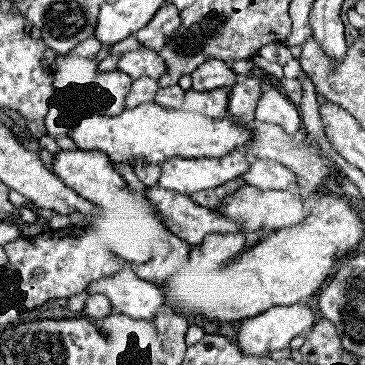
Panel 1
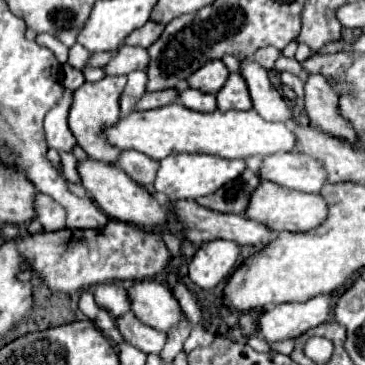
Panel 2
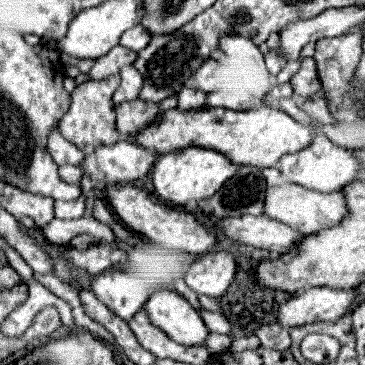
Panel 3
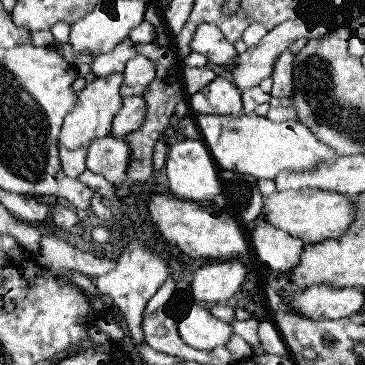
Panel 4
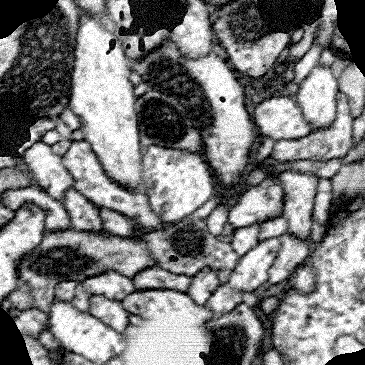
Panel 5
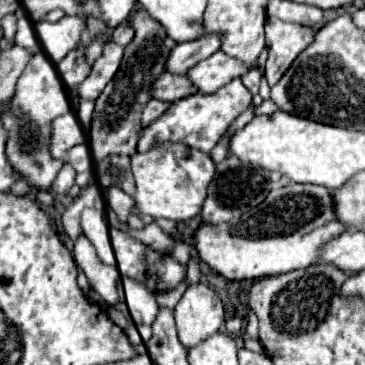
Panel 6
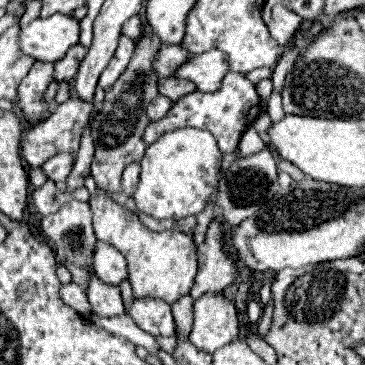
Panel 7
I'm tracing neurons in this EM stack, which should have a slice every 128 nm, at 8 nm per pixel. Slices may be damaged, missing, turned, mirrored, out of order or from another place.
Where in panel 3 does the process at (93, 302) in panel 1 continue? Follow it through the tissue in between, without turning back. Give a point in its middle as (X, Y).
(124, 294)

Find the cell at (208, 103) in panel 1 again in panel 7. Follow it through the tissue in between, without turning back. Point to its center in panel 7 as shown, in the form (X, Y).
(159, 107)

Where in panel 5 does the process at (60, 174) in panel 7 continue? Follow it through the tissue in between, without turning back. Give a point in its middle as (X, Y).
(202, 284)

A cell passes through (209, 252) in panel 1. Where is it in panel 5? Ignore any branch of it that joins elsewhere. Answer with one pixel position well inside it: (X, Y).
(281, 116)

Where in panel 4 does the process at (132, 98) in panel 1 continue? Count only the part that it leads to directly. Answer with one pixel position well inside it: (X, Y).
(140, 73)

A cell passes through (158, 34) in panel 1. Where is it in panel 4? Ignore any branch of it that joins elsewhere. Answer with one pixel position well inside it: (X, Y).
(144, 35)

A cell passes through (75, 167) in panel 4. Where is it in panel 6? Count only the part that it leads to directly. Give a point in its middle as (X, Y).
(67, 180)

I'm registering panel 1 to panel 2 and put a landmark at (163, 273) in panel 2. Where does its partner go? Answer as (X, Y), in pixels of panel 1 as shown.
(163, 273)

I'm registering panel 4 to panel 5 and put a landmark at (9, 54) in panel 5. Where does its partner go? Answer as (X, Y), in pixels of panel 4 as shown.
(354, 78)

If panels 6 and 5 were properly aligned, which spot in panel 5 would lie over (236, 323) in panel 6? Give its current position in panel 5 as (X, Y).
(284, 70)

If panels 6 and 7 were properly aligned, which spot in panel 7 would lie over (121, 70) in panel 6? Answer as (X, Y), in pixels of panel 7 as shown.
(131, 66)

